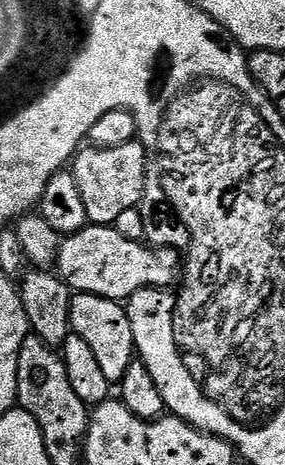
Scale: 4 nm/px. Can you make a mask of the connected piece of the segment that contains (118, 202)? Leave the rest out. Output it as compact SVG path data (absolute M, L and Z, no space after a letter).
M132 139L126 144L111 148L86 146L75 155L72 171L76 178L76 186L80 186L84 206L88 209L89 223L113 226L116 218L124 214L124 210L132 210L141 205L142 198L146 195L148 175L146 152L147 145Z

